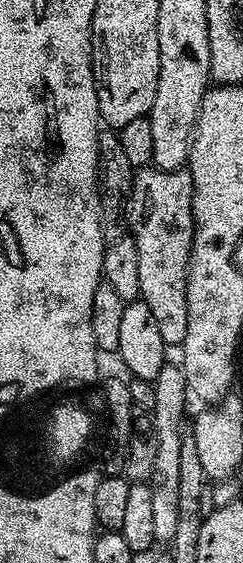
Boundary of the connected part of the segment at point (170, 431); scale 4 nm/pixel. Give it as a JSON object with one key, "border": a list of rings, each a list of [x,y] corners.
{"border":[[[166,364],[153,382],[155,390],[155,406],[152,409],[153,432],[158,442],[158,455],[154,457],[154,475],[150,481],[152,501],[154,502],[154,538],[157,542],[170,542],[174,538],[174,530],[178,530],[178,477],[182,466],[182,446],[186,439],[182,434],[184,416],[186,414],[186,398],[188,399],[187,380],[183,369]]]}

